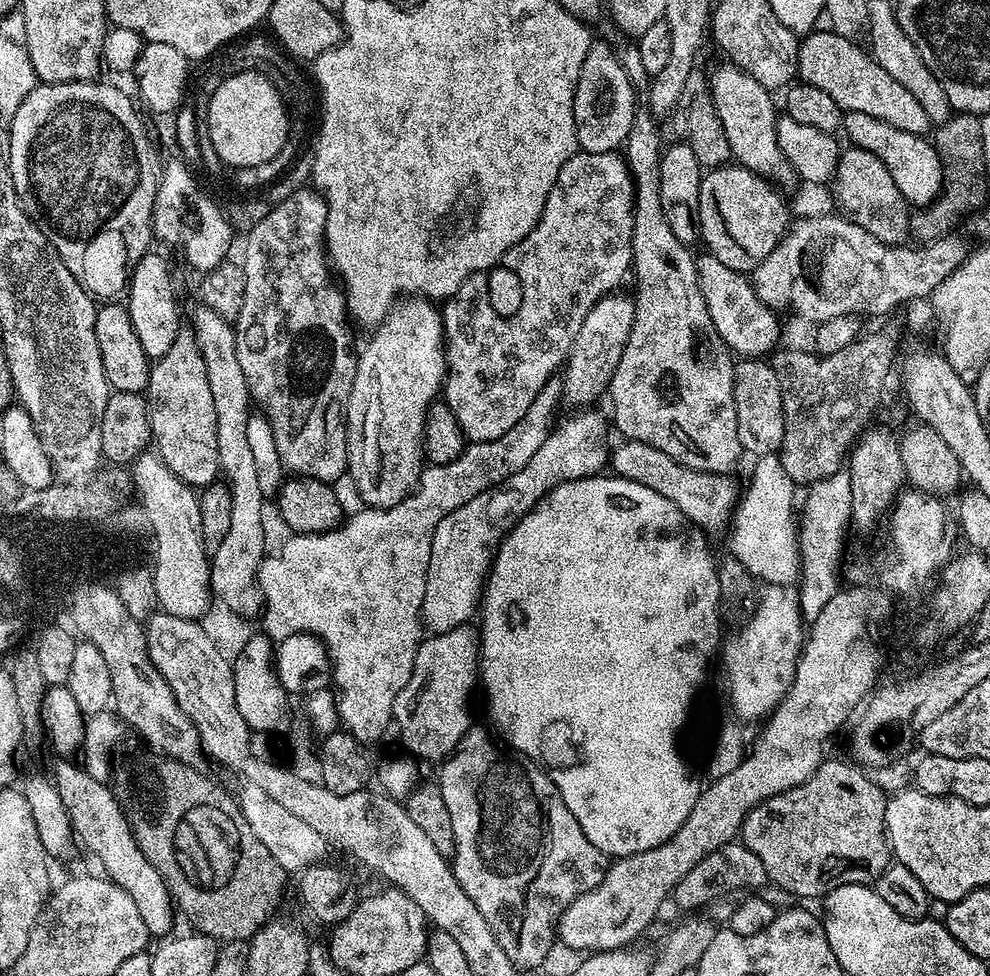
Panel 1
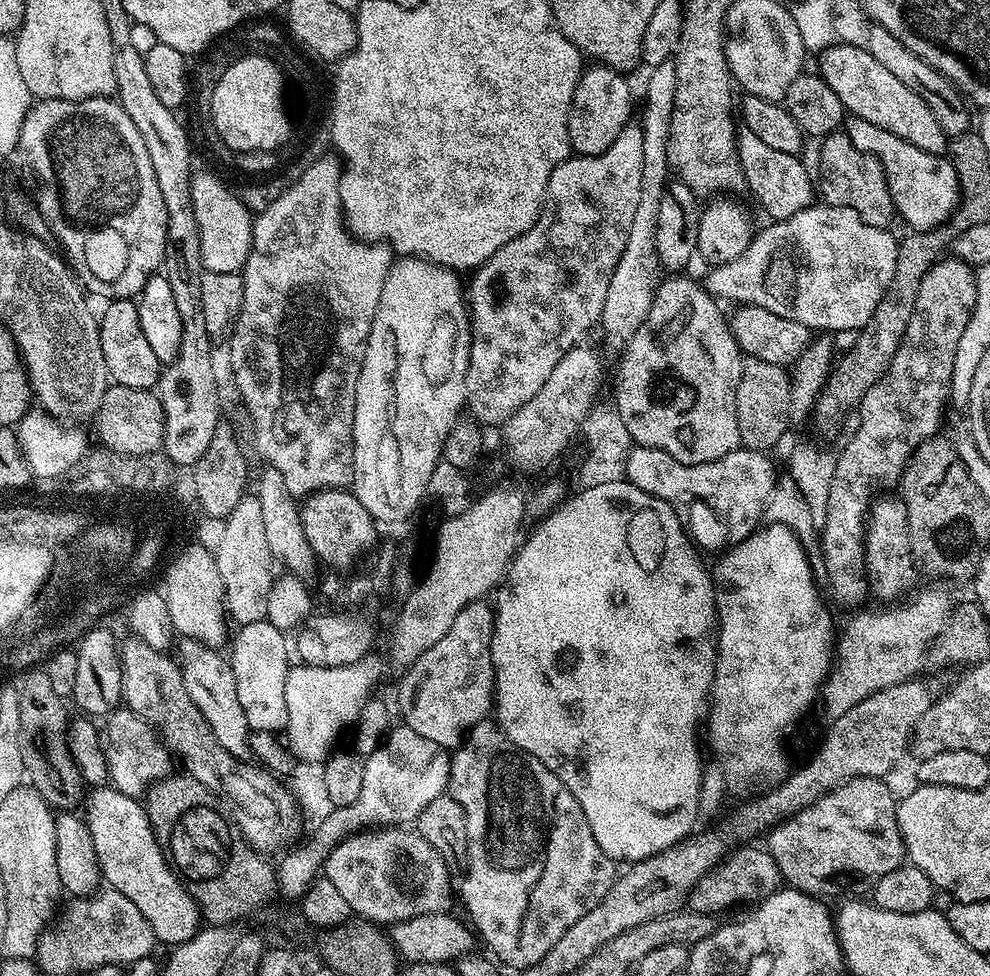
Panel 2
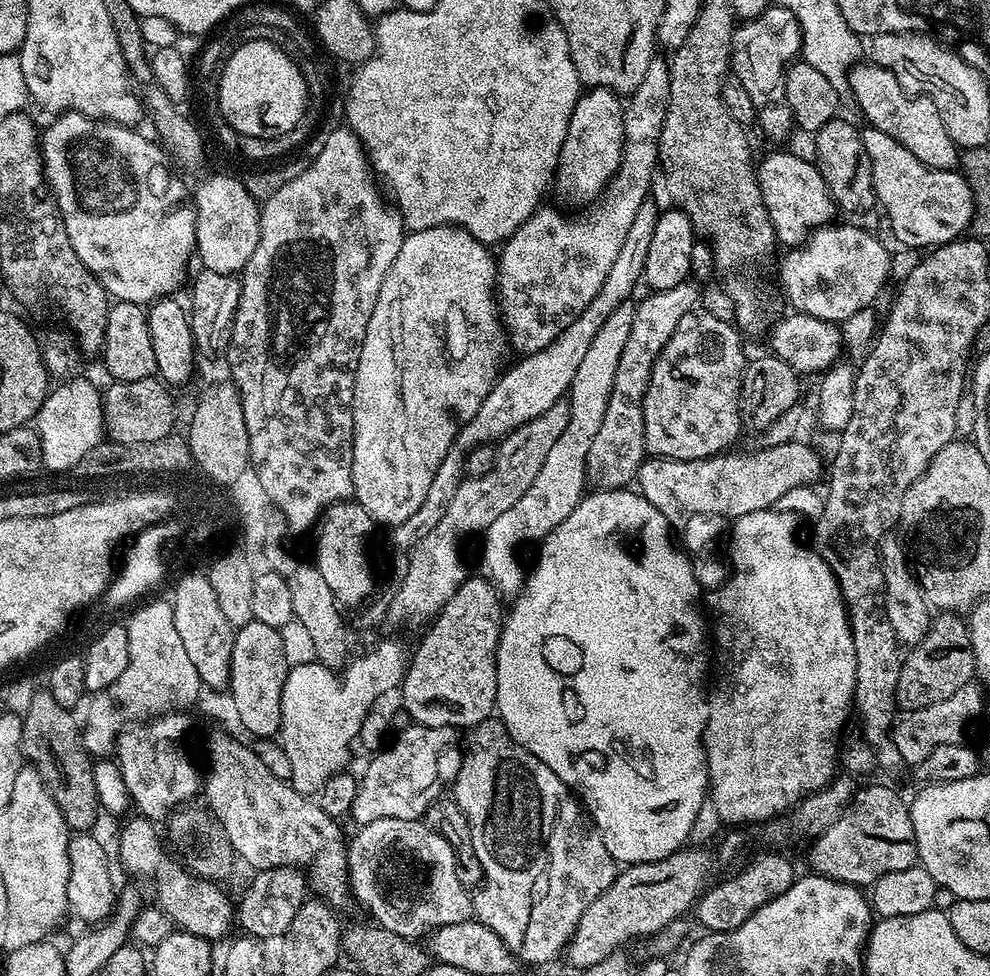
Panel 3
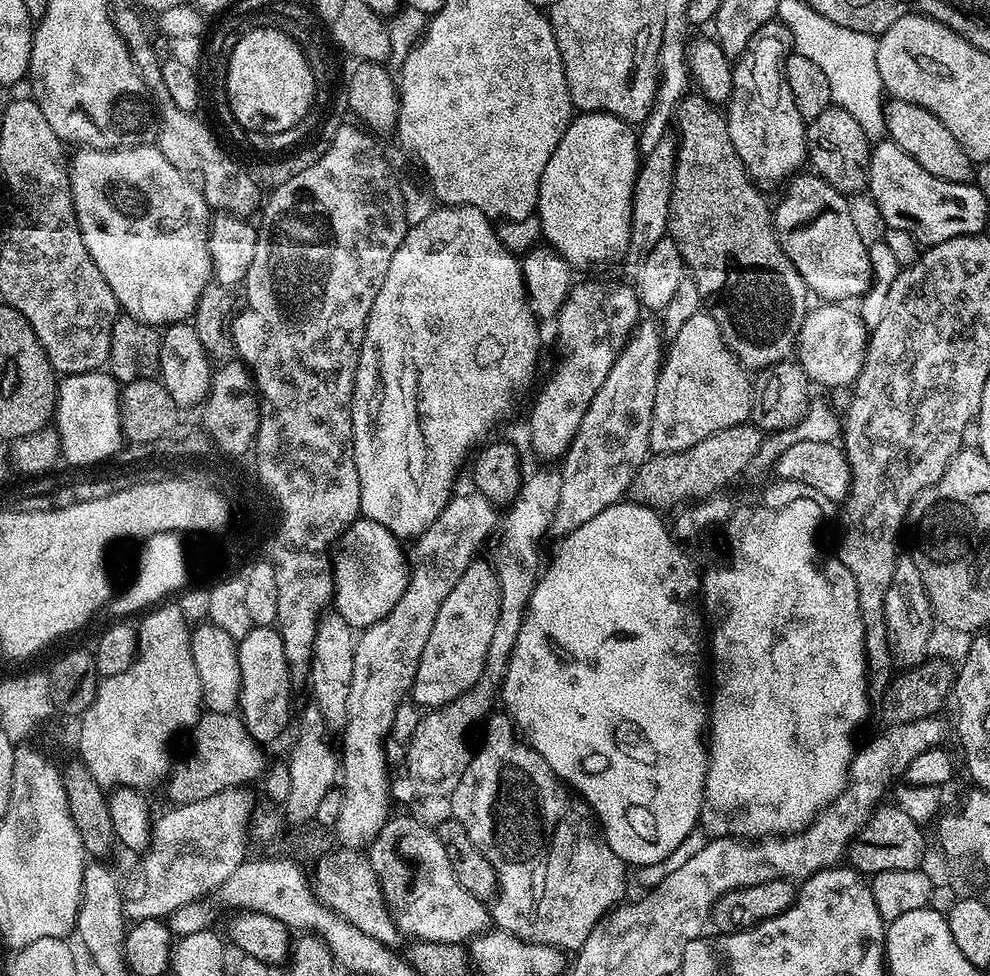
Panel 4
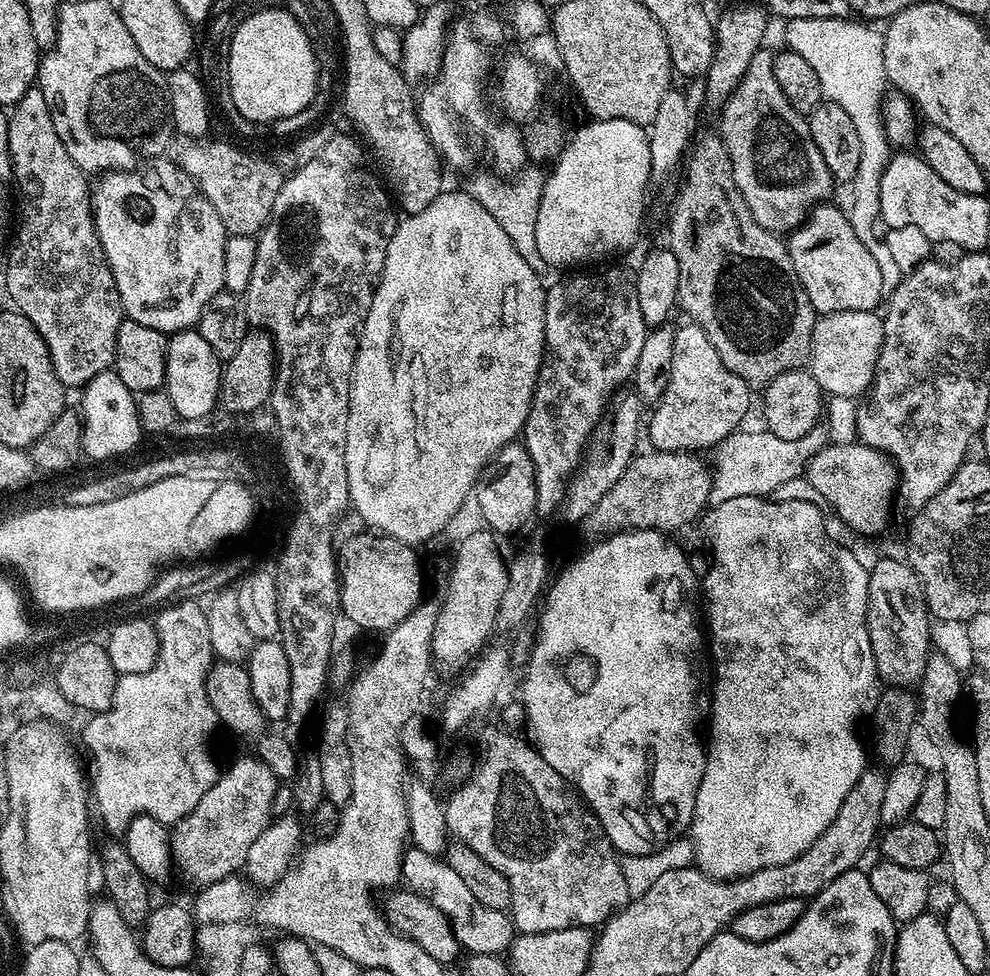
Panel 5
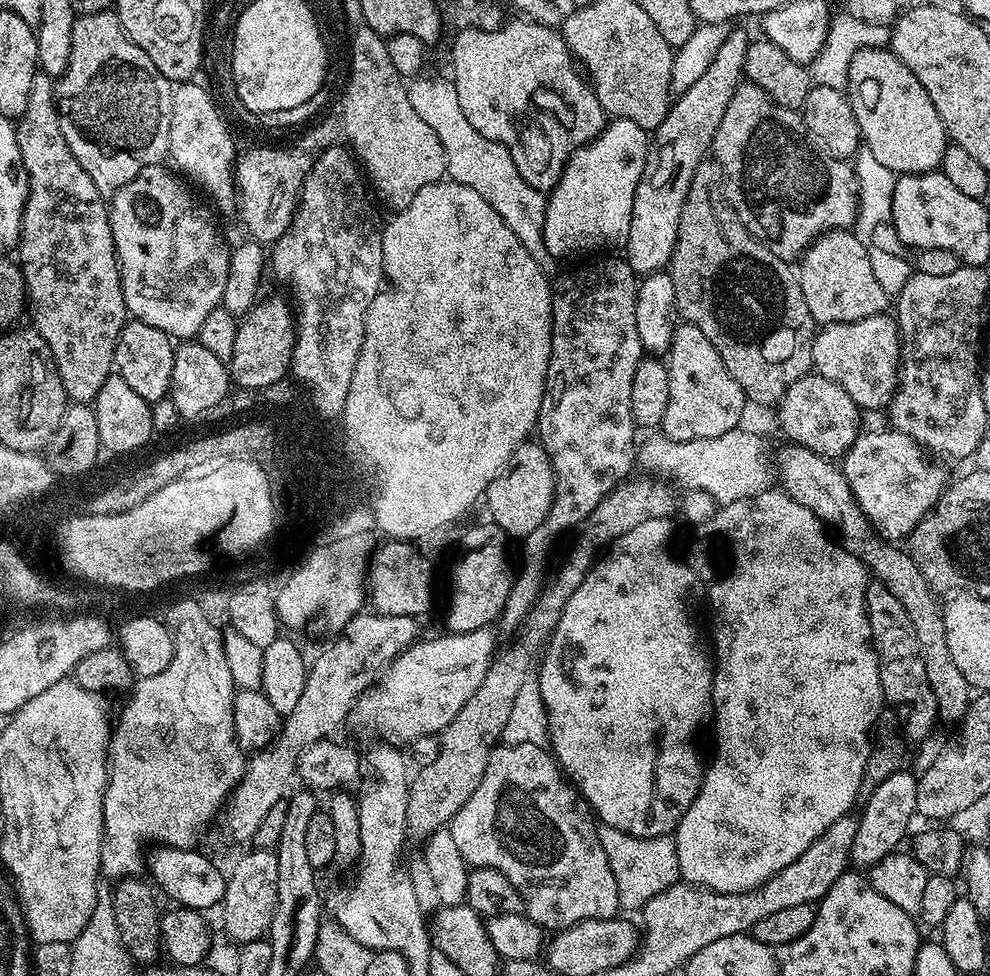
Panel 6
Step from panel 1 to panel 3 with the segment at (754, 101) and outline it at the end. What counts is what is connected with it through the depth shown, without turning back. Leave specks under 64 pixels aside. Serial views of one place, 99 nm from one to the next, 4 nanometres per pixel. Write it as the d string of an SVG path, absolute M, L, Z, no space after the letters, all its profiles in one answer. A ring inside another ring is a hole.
M772 152L761 160L759 157L756 164L756 177L762 190L762 202L766 202L766 214L770 214L777 241L784 246L803 244L838 212L836 201L832 199L819 167L811 159L808 160L792 152Z

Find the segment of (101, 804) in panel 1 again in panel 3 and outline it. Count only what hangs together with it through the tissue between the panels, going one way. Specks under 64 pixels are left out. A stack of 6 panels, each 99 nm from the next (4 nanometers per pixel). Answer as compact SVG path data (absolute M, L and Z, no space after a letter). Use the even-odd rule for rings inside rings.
M135 816L130 819L120 832L120 860L123 866L136 873L152 878L156 883L154 888L155 905L162 909L164 913L172 920L175 927L181 931L192 933L208 941L216 942L218 938L224 937L234 926L235 923L235 905L228 898L227 894L221 889L215 881L202 879L200 876L194 876L178 860L172 860L163 850L158 834L153 826L153 821L143 816Z

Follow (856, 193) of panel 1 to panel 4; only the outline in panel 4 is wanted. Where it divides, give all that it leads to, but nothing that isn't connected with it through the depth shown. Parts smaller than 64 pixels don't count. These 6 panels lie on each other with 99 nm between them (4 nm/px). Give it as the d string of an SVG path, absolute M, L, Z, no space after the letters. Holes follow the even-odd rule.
M830 107L822 110L818 118L807 121L808 133L808 159L812 164L811 171L821 176L834 190L844 193L845 196L855 197L855 192L864 192L868 186L868 171L870 170L870 158L873 145L868 136L862 134L862 126L854 122L854 117L846 114L846 110L838 107Z

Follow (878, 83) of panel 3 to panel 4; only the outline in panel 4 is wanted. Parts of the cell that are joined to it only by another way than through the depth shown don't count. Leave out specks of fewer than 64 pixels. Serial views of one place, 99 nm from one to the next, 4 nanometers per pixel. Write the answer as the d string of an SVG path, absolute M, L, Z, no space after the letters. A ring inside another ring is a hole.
M892 100L884 113L884 127L887 139L906 150L906 154L910 154L910 158L914 158L914 162L918 162L922 170L930 170L934 178L963 184L973 179L972 159L966 154L966 150L962 150L962 146L958 146L958 138L954 138L954 134L950 134L950 130L946 130L946 126L942 126L942 122L934 118L934 114L930 114L930 110L914 106L910 102Z

